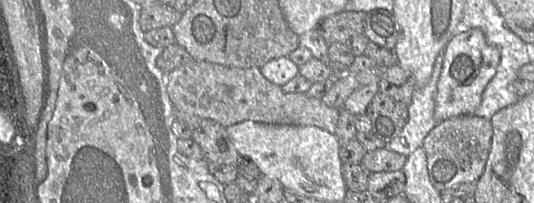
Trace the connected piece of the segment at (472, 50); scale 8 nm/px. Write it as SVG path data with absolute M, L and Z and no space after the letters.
M480 28L458 31L444 50L443 68L437 84L434 118L436 122L459 115L474 114L482 94L500 63L500 50L487 42Z

